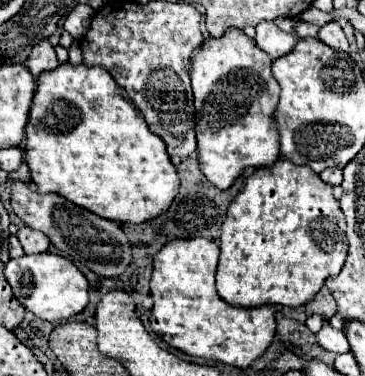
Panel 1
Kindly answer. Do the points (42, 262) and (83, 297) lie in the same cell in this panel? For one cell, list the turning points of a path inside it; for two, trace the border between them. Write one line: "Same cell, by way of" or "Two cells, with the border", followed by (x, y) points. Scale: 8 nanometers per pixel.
Same cell, by way of (64, 298)

